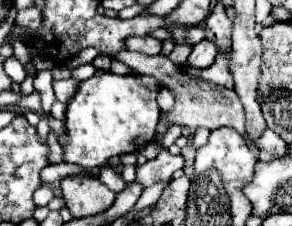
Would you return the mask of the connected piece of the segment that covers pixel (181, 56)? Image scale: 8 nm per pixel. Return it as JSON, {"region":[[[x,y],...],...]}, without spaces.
{"region":[[[188,44],[175,45],[168,58],[177,65],[184,65],[187,61],[188,56],[192,51],[192,46]]]}

